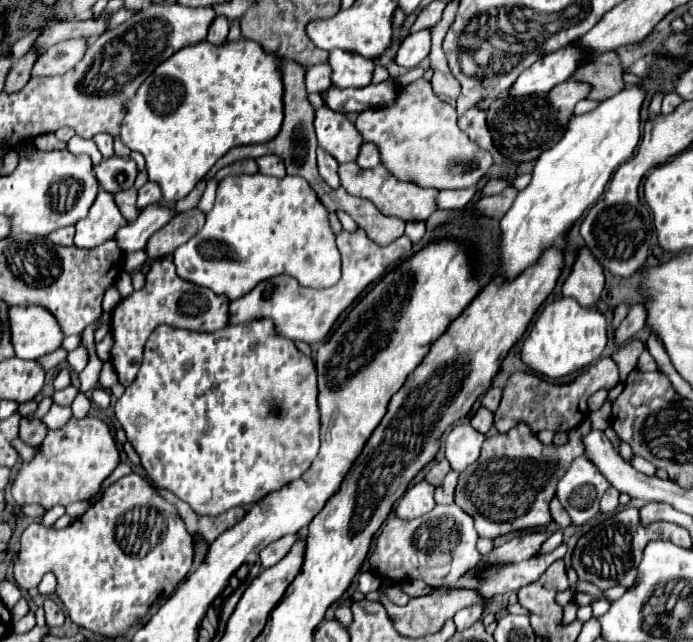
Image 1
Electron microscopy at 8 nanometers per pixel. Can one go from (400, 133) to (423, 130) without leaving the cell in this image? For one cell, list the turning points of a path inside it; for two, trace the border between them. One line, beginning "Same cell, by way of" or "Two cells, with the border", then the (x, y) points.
Same cell, by way of (411, 130)

